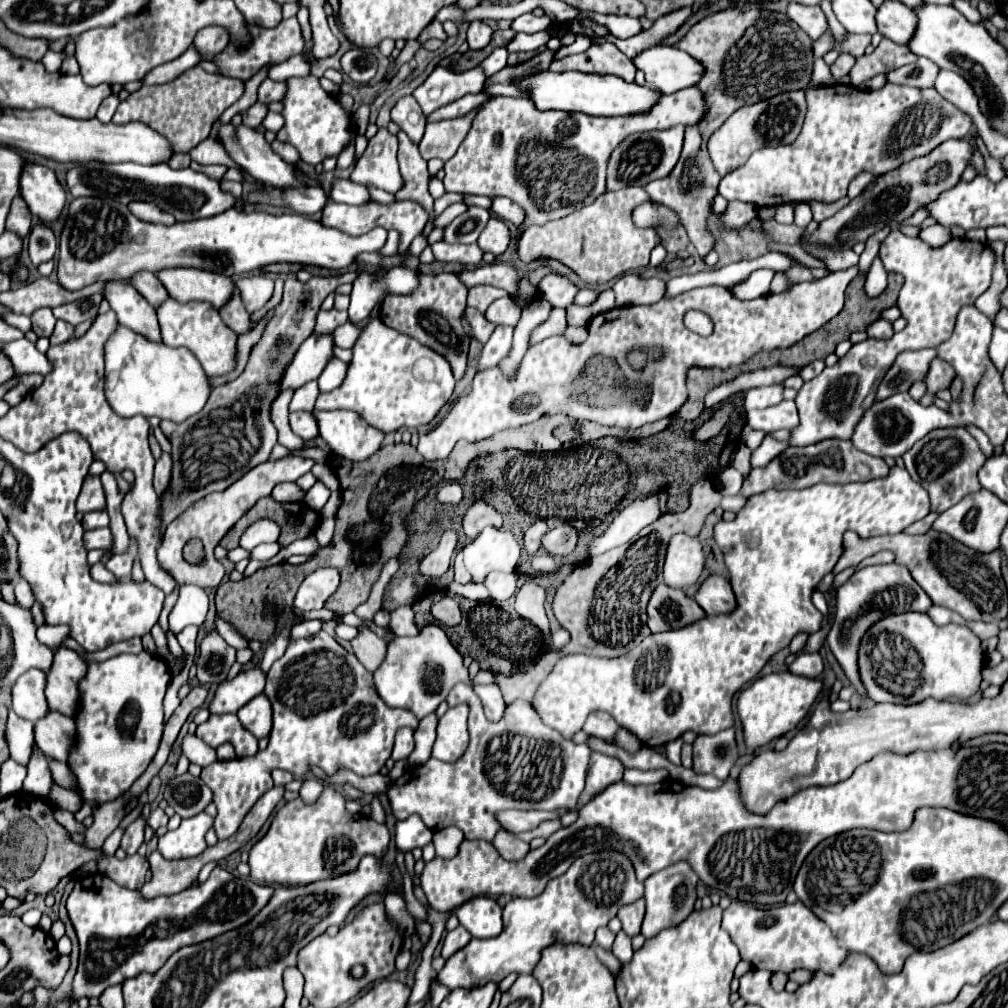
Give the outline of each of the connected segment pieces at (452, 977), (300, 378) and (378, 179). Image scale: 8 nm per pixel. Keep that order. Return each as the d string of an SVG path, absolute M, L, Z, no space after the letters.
M604 850L578 856L562 876L546 884L542 894L534 898L512 898L504 906L504 930L494 938L474 938L454 952L438 974L438 982L450 990L478 988L488 982L498 984L510 972L532 974L544 948L552 944L590 946L596 928L606 926L622 904L630 904L640 896L644 896L642 882L636 880L634 866L622 852Z
M312 334L308 340L304 340L278 382L280 392L286 388L300 388L306 382L316 380L324 370L328 358L332 356L332 346L334 346L332 336Z
M378 128L376 136L368 140L362 158L356 162L352 180L364 186L376 186L386 192L398 192L402 188L402 176L396 162L398 138L386 128Z

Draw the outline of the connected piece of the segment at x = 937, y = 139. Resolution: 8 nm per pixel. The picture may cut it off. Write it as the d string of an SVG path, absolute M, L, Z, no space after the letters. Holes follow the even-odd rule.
M834 84L822 88L808 88L808 114L798 138L788 146L774 146L774 148L760 148L756 150L746 164L728 172L720 184L718 192L726 200L740 200L762 206L780 206L790 202L836 202L846 196L850 180L854 180L860 172L870 172L874 176L882 176L904 162L910 162L918 156L930 154L936 146L950 138L964 138L966 132L972 128L970 116L960 112L954 104L944 100L934 88L918 90L912 86L900 84L886 84L880 90L860 90L850 84ZM932 112L938 112L936 126L928 126L932 120Z

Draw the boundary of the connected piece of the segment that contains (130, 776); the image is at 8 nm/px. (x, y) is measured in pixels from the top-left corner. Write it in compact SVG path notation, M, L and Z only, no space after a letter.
M142 650L140 654L118 654L106 662L88 664L86 676L78 682L78 708L74 712L76 742L68 754L68 768L76 778L76 790L84 802L104 804L122 796L146 770L162 738L162 700L172 680L166 660Z

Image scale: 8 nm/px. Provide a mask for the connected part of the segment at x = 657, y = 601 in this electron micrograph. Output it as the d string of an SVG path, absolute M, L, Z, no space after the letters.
M658 584L648 602L648 628L652 632L666 632L706 618L706 612L684 590Z

